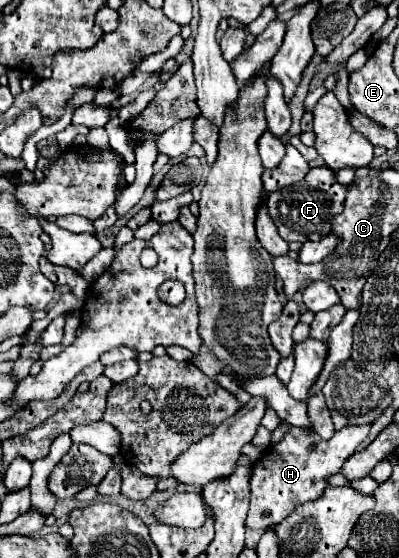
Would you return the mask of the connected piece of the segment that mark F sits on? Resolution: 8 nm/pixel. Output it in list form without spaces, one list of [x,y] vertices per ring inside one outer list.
[[[328,166],[312,168],[304,180],[296,182],[296,186],[286,186],[282,190],[270,192],[268,194],[268,210],[272,220],[276,222],[280,236],[286,242],[300,242],[304,244],[306,240],[320,240],[332,232],[332,218],[344,208],[344,198],[346,198],[348,186],[336,182],[336,176]]]

